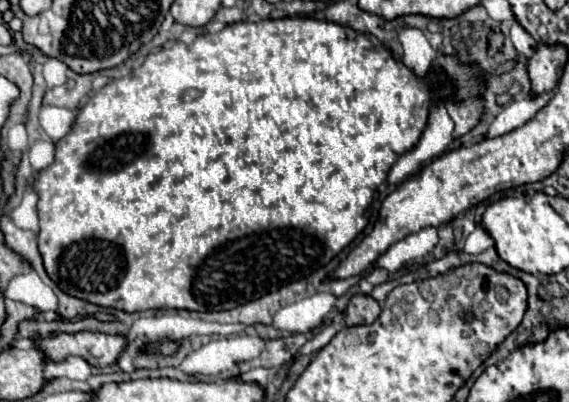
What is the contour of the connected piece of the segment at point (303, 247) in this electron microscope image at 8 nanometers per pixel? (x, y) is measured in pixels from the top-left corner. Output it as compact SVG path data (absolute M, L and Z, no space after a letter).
M316 18L236 22L216 34L198 36L192 44L174 42L170 48L160 48L148 54L138 70L108 82L84 102L76 114L72 132L56 146L54 164L42 170L34 182L40 196L38 248L46 272L66 294L124 312L150 308L214 312L258 300L324 268L366 228L368 220L364 212L372 204L372 194L386 182L392 164L418 144L428 124L430 106L442 104L452 96L454 82L444 72L428 72L420 78L382 44L372 44L366 34Z

